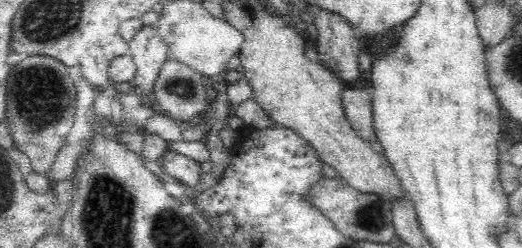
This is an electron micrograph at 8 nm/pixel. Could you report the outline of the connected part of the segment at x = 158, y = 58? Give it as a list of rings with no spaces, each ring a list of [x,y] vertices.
[[[142,25],[129,43],[129,56],[136,66],[132,81],[142,101],[154,106],[154,80],[158,78],[162,64],[165,64],[168,46],[162,41],[154,25]]]

